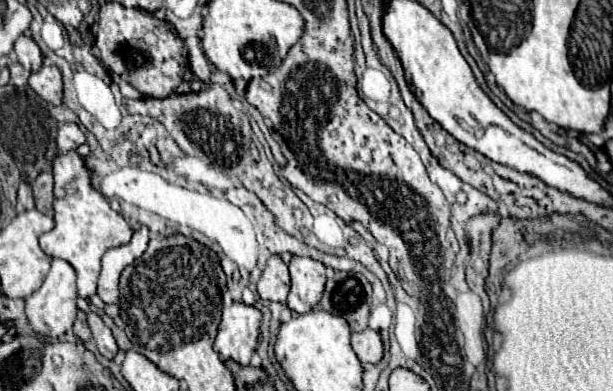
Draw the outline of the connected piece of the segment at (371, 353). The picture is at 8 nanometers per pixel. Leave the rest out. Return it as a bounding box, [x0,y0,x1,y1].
[351,328,383,364]

